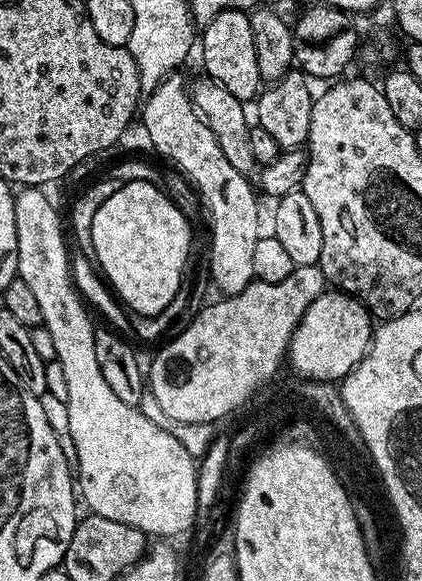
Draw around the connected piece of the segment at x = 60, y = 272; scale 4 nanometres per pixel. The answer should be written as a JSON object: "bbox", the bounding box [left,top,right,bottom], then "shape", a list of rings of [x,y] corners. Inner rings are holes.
{"bbox":[16,187,198,537],"shape":[[[25,187],[16,195],[16,228],[18,229],[18,277],[30,285],[42,308],[42,327],[49,331],[57,353],[55,362],[60,363],[68,383],[68,417],[70,427],[67,438],[72,441],[74,467],[78,472],[78,495],[94,515],[110,517],[110,521],[122,521],[148,537],[172,537],[186,532],[196,521],[198,501],[198,463],[183,448],[171,430],[160,428],[144,417],[139,408],[126,405],[112,392],[103,380],[94,353],[96,327],[88,316],[89,308],[77,290],[72,276],[70,248],[64,244],[64,231],[60,228],[60,215],[56,207],[38,187]]]}

